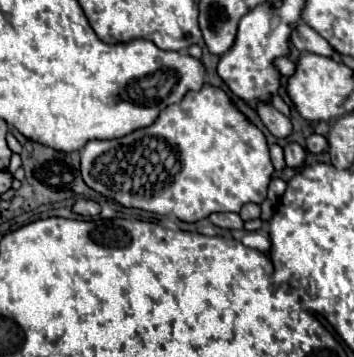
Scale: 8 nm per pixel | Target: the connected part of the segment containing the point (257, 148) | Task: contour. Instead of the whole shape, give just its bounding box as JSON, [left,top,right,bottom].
[81,84,275,222]

